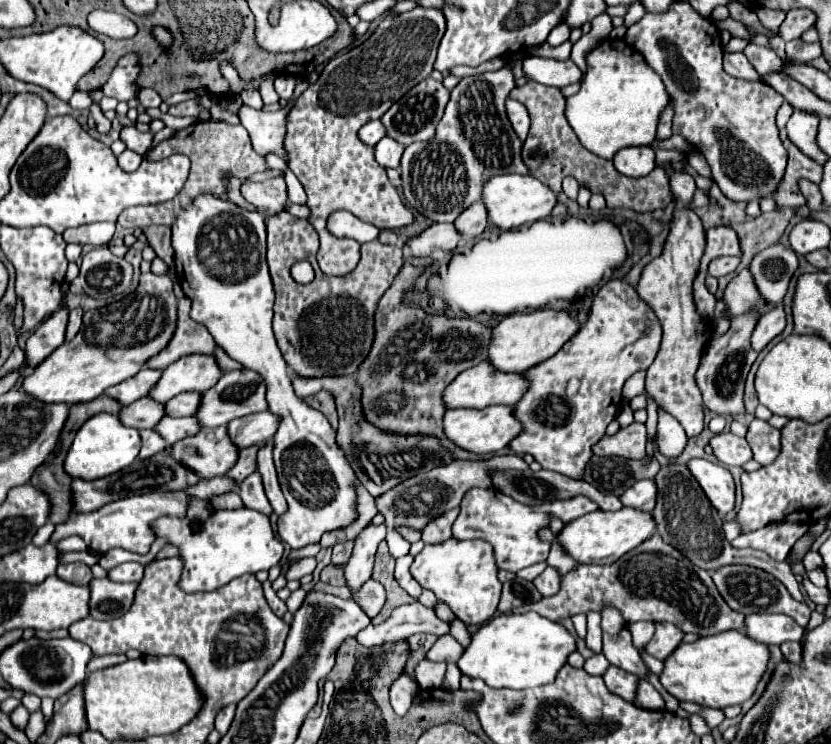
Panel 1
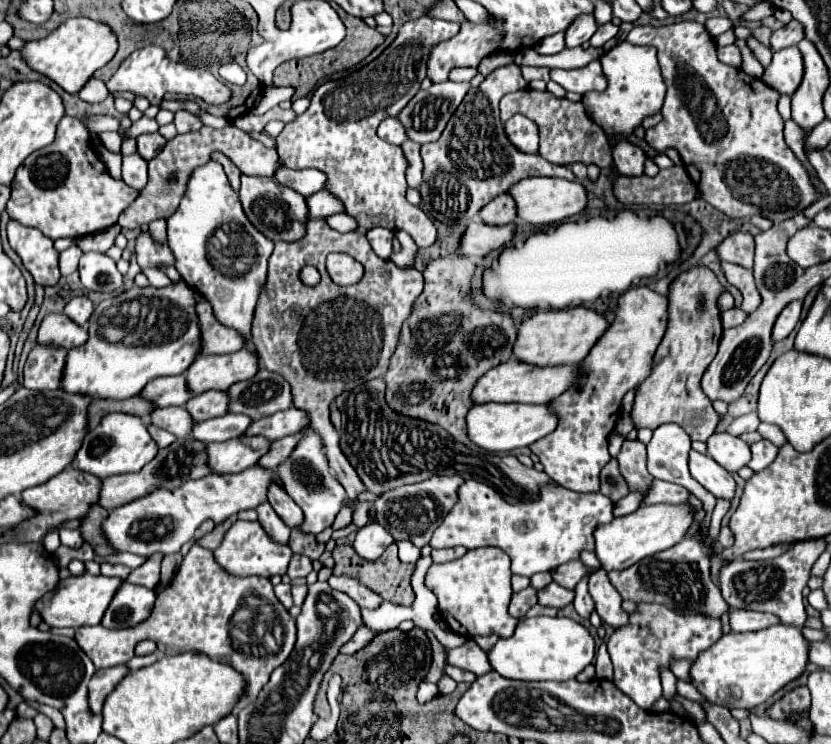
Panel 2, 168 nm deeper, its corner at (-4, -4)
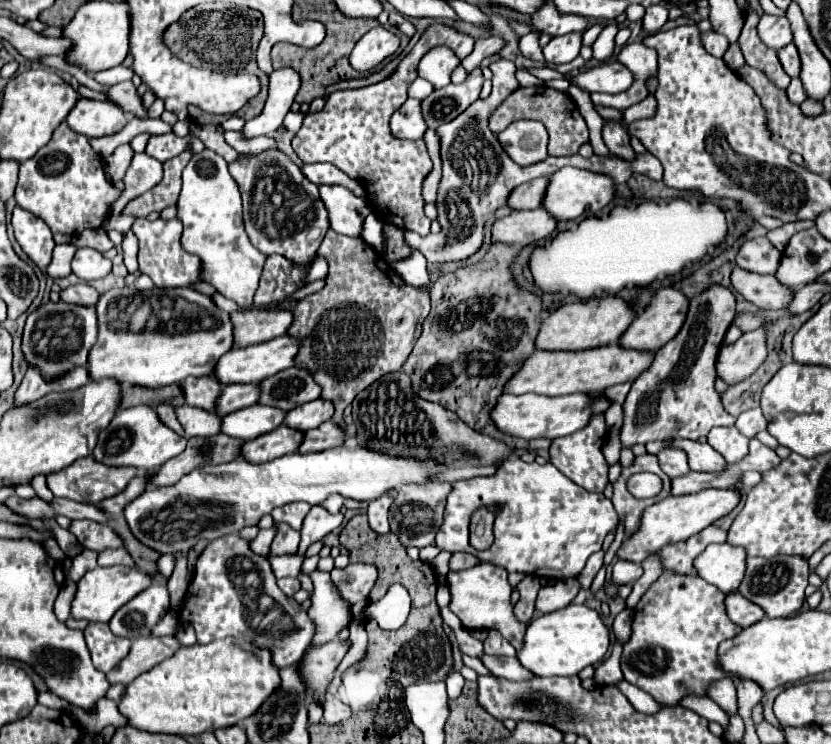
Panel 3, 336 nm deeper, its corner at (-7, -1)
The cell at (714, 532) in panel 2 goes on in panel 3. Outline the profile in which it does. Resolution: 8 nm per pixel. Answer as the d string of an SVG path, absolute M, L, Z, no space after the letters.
M734 426L710 430L708 444L718 454L722 454L728 464L736 464L748 454L748 438L744 434L740 434Z

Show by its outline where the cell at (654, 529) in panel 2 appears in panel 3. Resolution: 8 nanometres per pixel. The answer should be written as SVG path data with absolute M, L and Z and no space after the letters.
M726 488L726 490L706 490L706 492L698 492L698 494L688 494L688 496L668 496L660 502L648 506L642 512L636 532L630 534L622 542L622 546L616 552L616 558L628 560L628 562L634 562L634 564L642 564L644 558L658 552L660 548L664 548L668 544L682 542L682 540L698 534L706 526L714 524L718 518L726 516L738 504L738 500L740 500L740 494L736 490L730 490L730 488Z

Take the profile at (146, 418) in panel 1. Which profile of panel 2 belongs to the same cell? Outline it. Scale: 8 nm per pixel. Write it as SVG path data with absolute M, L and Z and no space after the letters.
M161 407L151 413L151 423L157 427L177 435L177 437L191 437L191 427L195 427L195 419L191 419L185 407Z

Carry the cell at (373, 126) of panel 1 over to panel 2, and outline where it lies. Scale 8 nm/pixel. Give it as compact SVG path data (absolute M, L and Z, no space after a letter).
M387 117L387 119L383 119L381 125L379 125L377 135L379 135L383 141L393 143L393 145L401 145L401 143L407 141L407 131L405 131L405 127L399 123L397 117Z

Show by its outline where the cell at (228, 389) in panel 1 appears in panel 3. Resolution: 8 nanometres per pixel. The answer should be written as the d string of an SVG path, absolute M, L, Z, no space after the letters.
M286 368L276 376L262 380L258 388L258 404L274 406L284 412L318 398L318 384L314 384L310 372L302 368Z

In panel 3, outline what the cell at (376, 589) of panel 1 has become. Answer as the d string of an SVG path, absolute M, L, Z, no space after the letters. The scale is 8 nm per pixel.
M348 564L342 570L332 570L332 582L342 592L342 598L346 598L350 604L370 596L376 576L378 572L374 564Z

